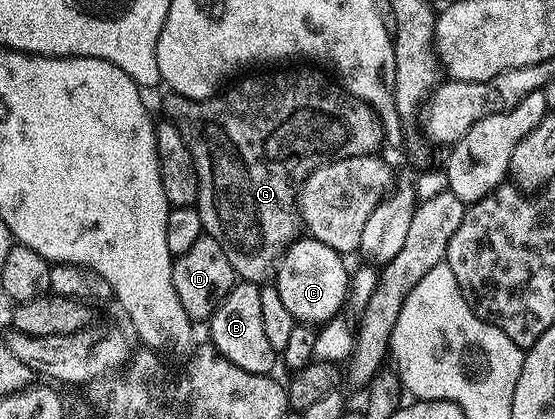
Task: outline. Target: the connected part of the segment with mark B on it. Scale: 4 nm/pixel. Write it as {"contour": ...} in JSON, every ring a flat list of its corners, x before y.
{"contour":[[237,281,233,290,222,300,220,307,212,313,211,345,216,351,238,368,246,368,246,372,271,375,272,369,278,366,278,351,270,348,270,340,262,325,262,296,260,286,254,282]]}

